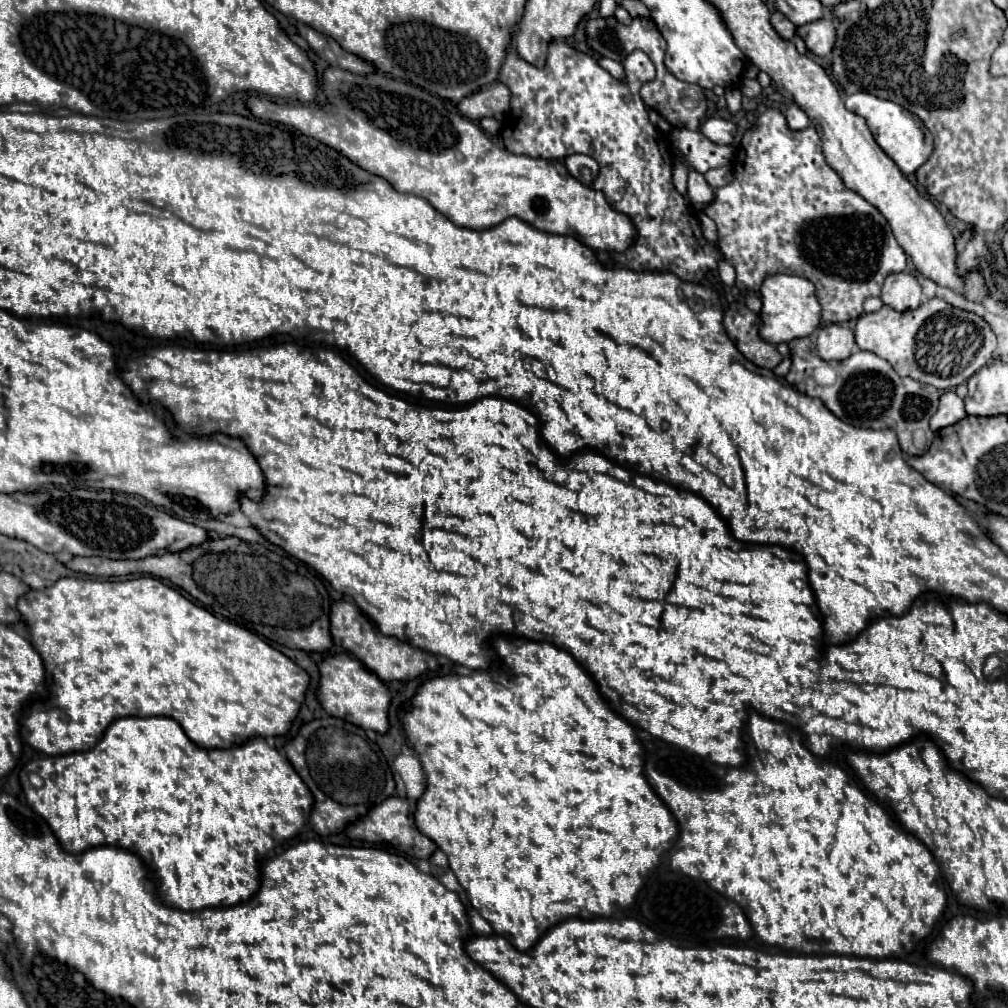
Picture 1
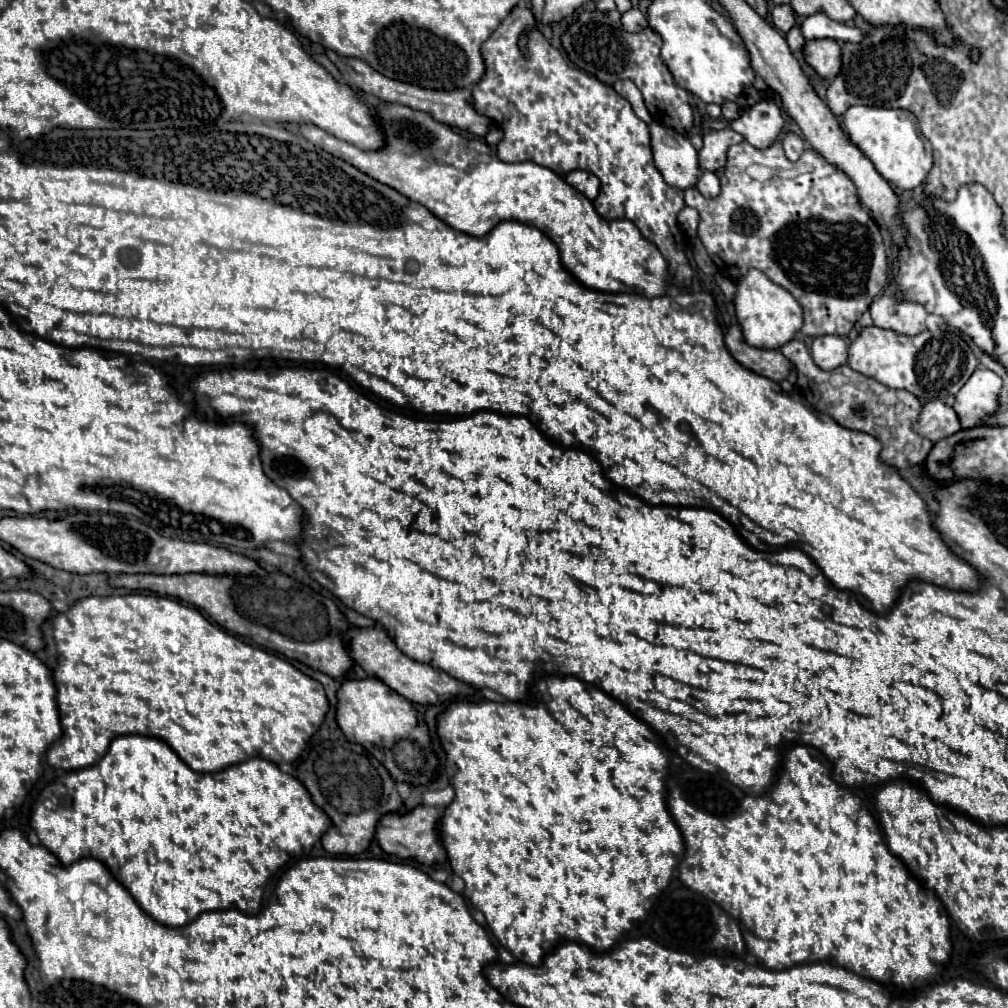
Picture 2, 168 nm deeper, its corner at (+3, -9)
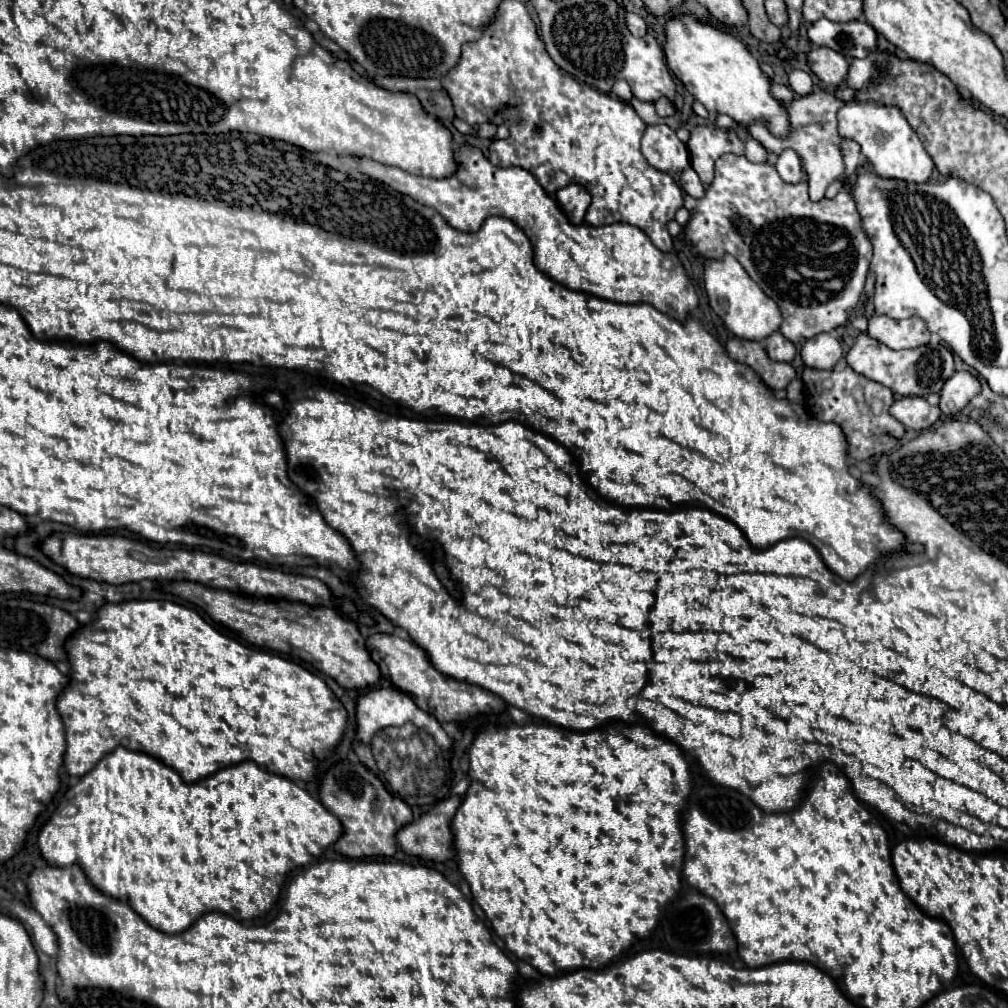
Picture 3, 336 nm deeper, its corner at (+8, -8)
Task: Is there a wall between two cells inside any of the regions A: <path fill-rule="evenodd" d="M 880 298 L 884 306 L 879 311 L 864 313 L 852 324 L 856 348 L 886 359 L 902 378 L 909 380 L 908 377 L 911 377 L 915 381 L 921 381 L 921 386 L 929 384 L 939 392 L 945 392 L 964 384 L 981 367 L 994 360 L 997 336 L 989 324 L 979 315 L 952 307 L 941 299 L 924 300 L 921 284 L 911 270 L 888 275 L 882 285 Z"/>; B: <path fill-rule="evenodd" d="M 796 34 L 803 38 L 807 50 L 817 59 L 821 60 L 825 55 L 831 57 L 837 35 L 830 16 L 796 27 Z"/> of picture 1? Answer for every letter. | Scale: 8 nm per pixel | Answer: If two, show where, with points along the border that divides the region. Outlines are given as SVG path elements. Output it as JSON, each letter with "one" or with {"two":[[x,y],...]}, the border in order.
{"A":{"two":[[924,302],[917,307],[903,311],[895,310],[891,306],[884,306]]},"B":"one"}

